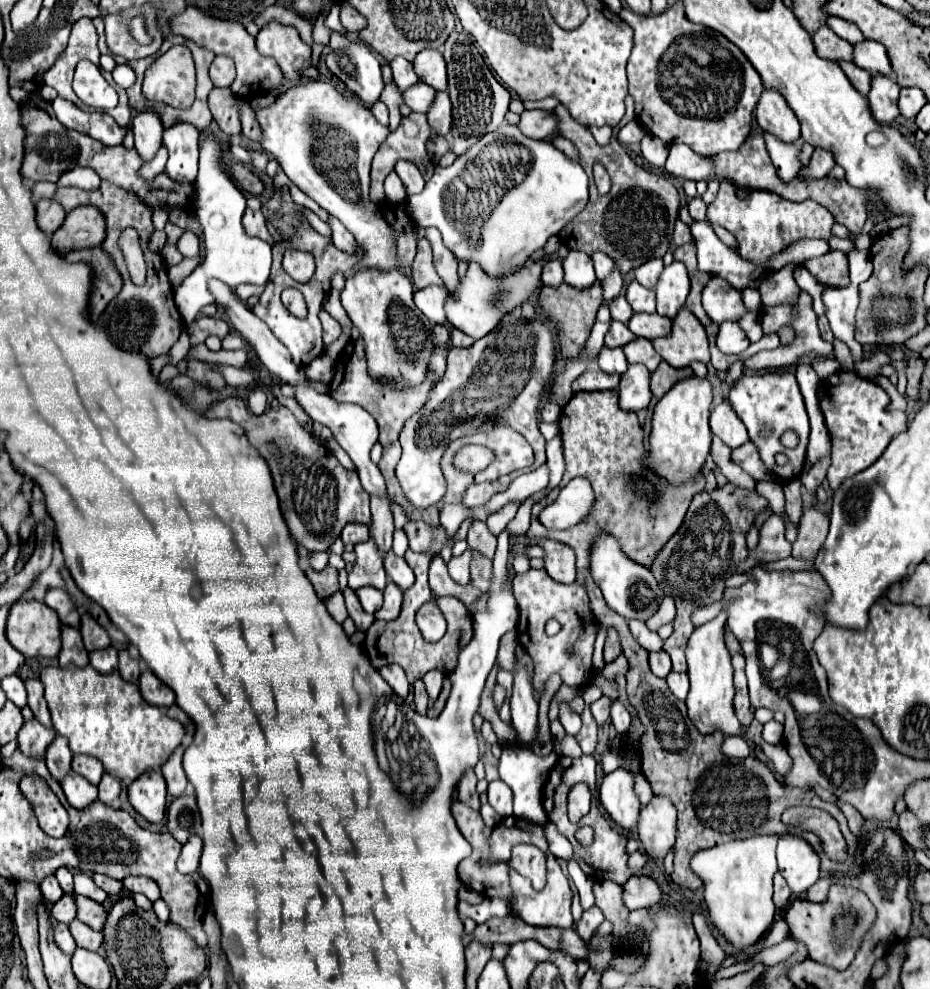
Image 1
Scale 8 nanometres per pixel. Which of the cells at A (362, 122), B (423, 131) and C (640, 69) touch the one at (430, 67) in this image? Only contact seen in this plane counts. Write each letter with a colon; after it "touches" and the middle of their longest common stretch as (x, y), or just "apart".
A: apart
B: apart
C: apart

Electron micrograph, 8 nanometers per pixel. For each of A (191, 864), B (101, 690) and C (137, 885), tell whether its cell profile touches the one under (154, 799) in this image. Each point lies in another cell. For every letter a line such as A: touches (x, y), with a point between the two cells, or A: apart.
A: apart
B: touches (143, 772)
C: apart

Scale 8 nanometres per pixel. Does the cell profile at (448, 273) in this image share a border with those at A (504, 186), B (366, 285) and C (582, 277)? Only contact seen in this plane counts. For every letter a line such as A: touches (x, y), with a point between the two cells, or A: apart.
A: touches (443, 241)
B: apart
C: apart

